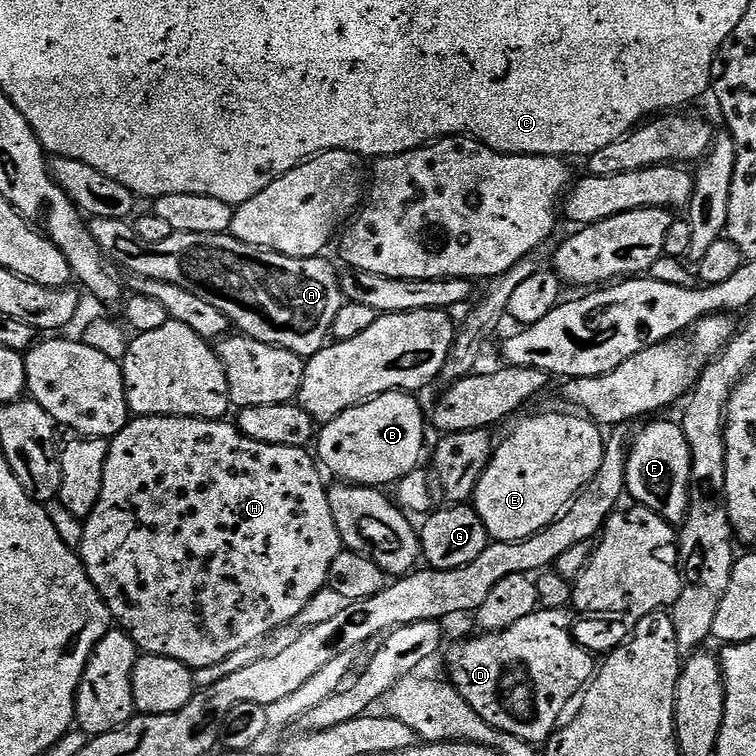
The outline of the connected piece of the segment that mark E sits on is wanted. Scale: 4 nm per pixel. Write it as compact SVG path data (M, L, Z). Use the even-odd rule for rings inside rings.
M540 412L524 420L504 441L495 445L492 461L476 484L474 507L493 541L525 540L556 521L602 466L606 436L583 414Z

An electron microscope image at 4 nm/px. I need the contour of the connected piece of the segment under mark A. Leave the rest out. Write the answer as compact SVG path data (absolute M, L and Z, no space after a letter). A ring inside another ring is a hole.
M93 219L90 231L101 253L111 263L113 260L117 269L125 268L126 271L133 272L133 277L142 280L161 280L174 286L182 286L182 290L190 290L190 294L198 294L198 298L203 298L210 302L210 306L222 310L229 322L240 327L237 329L243 335L258 342L285 348L305 358L318 354L329 343L335 318L346 303L340 293L337 269L332 269L331 262L320 256L283 256L277 252L269 252L266 248L255 248L246 242L238 242L230 234L211 236L174 232L170 238L166 238L166 242L151 244L138 238L135 227L128 220Z

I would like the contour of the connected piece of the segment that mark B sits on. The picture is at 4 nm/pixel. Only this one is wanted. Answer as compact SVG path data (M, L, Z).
M407 391L386 392L338 414L338 418L319 429L314 444L319 463L328 467L337 481L363 484L366 488L392 486L406 474L417 471L416 463L424 452L426 412L415 398Z

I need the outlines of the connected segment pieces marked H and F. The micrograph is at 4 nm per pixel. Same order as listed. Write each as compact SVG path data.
M141 416L129 419L125 428L117 436L111 437L106 466L104 467L104 477L102 478L102 494L98 498L98 506L94 506L94 510L83 521L84 533L80 536L78 555L84 562L84 569L88 571L88 577L92 579L96 589L100 591L100 596L103 598L108 611L111 612L113 621L123 631L128 633L129 638L136 643L137 649L141 653L149 656L174 658L178 662L182 662L187 668L193 670L205 668L206 666L214 666L218 662L222 662L222 658L230 658L230 654L234 654L238 650L252 648L255 645L255 640L260 640L263 636L270 635L275 628L280 628L283 624L288 623L291 625L295 621L296 616L302 614L302 606L306 606L306 602L310 602L310 598L314 598L314 594L318 594L318 590L322 590L327 585L330 566L334 562L334 558L338 558L338 554L342 551L342 545L340 535L338 534L338 526L334 526L334 514L330 514L328 488L326 487L326 483L324 484L323 478L320 477L319 471L321 472L321 469L318 467L313 453L308 448L270 446L266 442L254 442L254 438L243 436L235 423L229 422L227 419L195 420L189 416Z
M656 418L648 424L640 433L635 433L630 447L626 452L624 461L624 487L629 497L633 496L635 503L642 508L649 508L651 512L658 513L661 518L667 520L673 526L684 523L685 516L688 515L688 483L692 473L692 459L688 443L684 437L683 427L679 423L671 424L668 420Z

